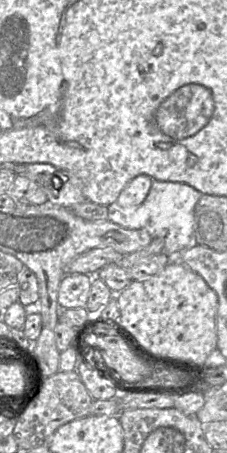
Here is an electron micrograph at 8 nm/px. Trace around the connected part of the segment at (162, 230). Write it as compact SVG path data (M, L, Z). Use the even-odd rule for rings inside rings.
M153 180L147 197L139 206L121 207L116 203L107 206L108 220L123 228L146 230L152 238L162 238L164 240L163 252L166 253L171 260L176 259L176 256L180 255L184 249L193 243L194 209L201 196L201 192L186 183Z

